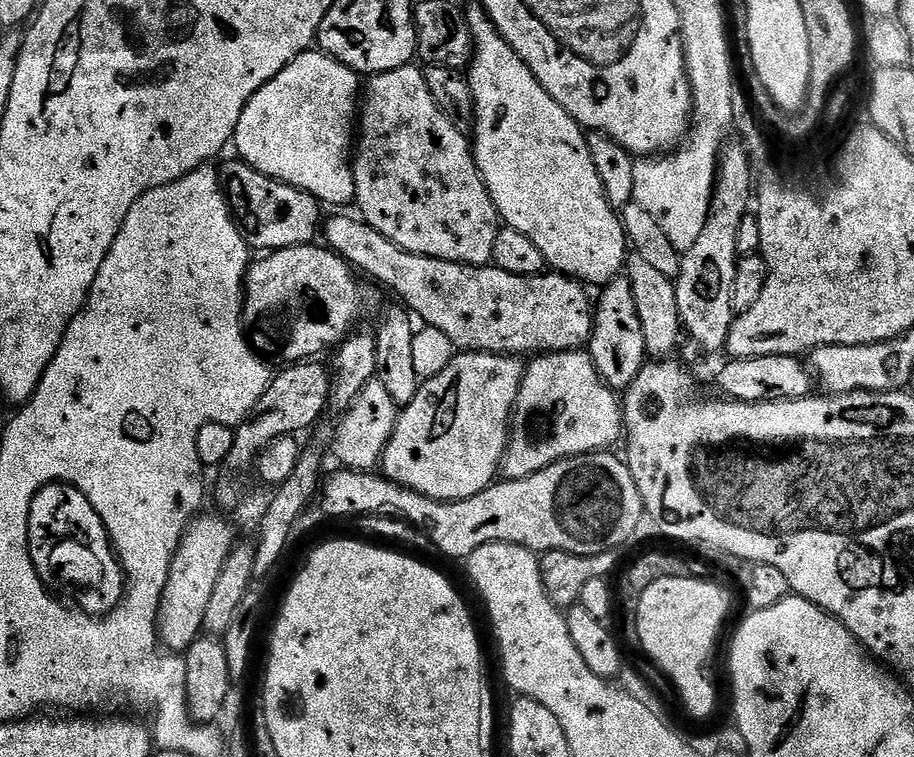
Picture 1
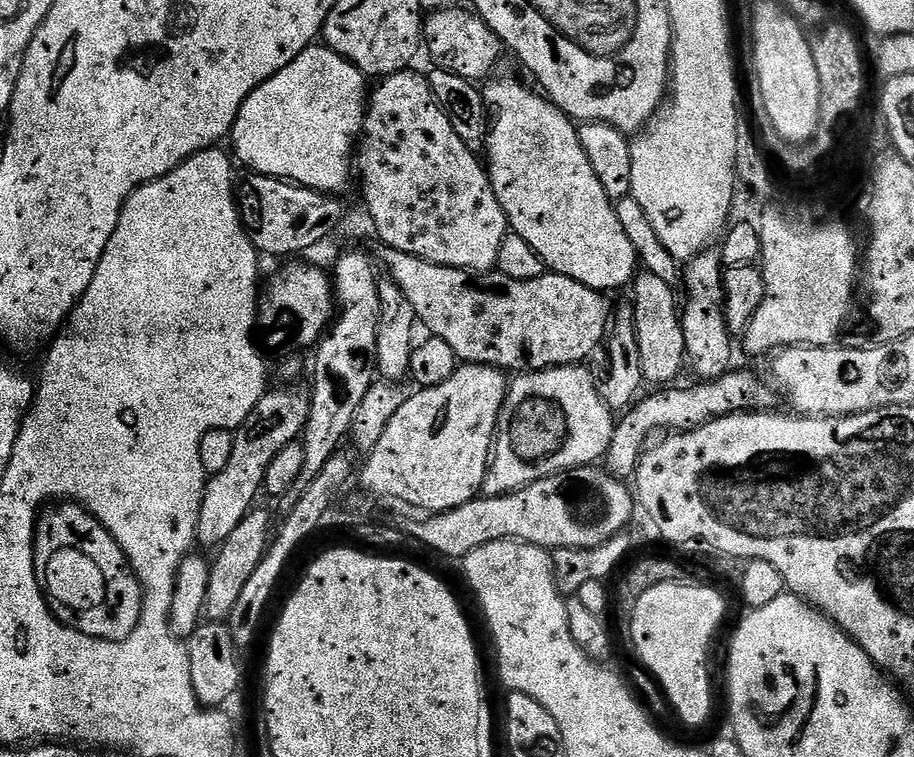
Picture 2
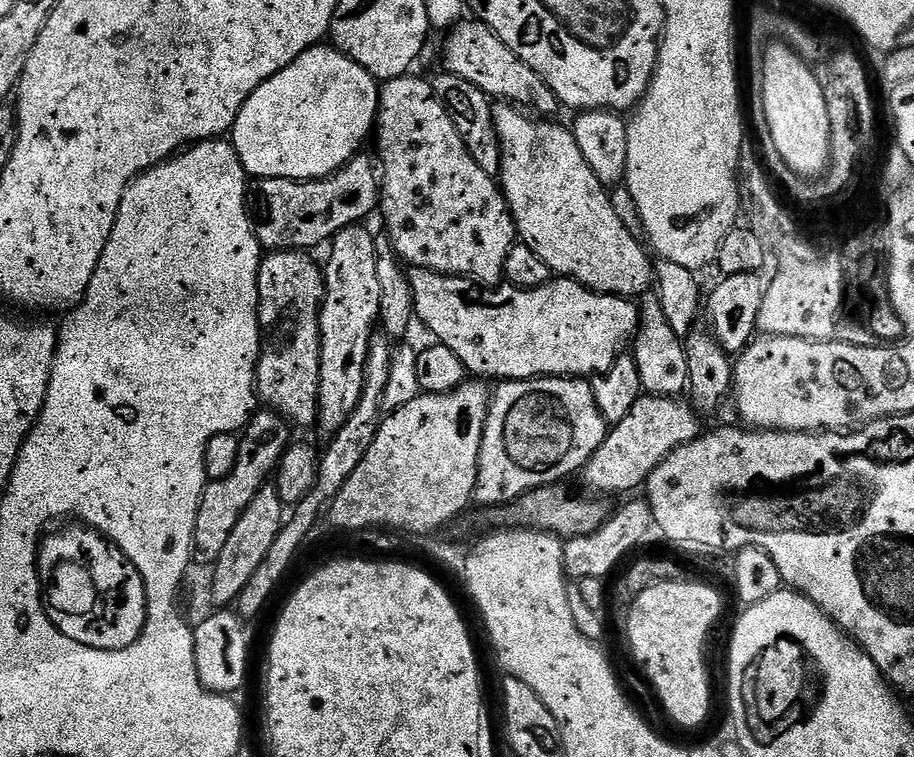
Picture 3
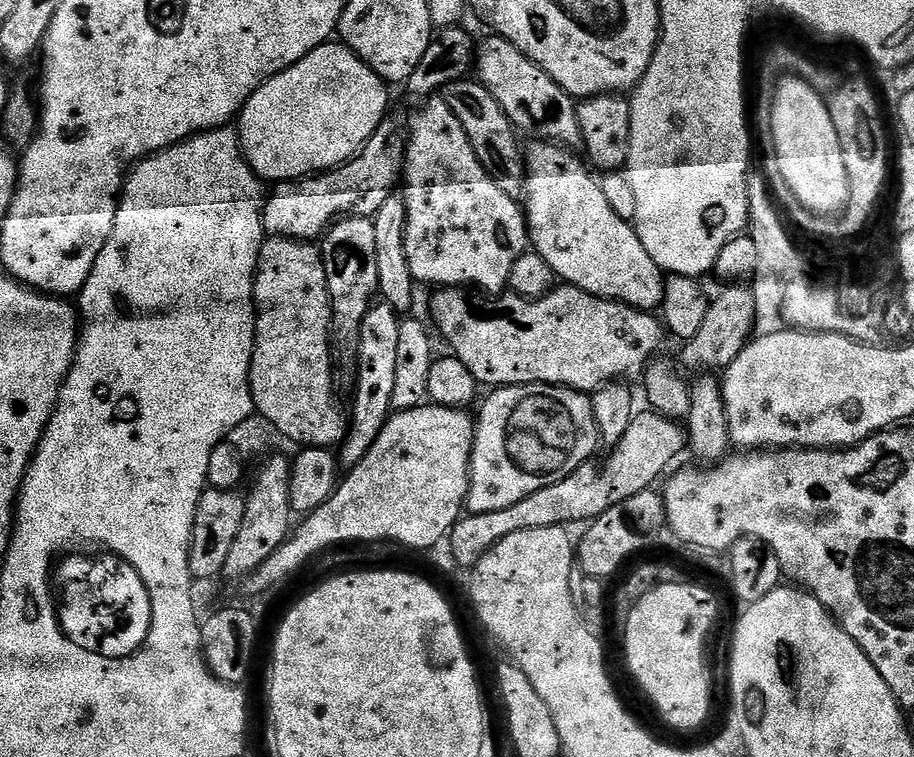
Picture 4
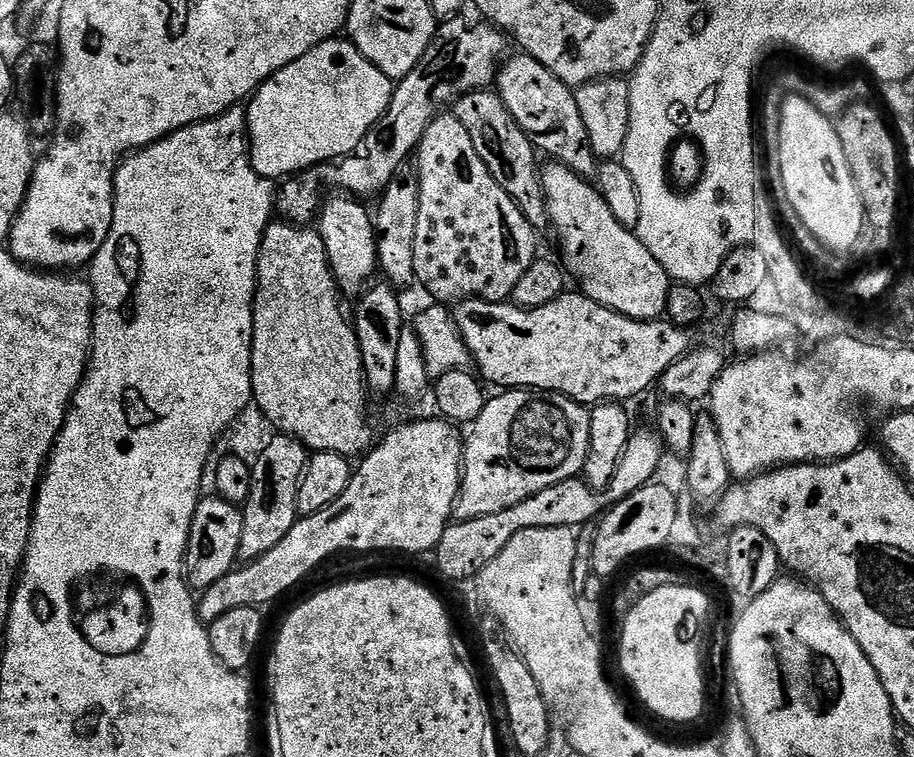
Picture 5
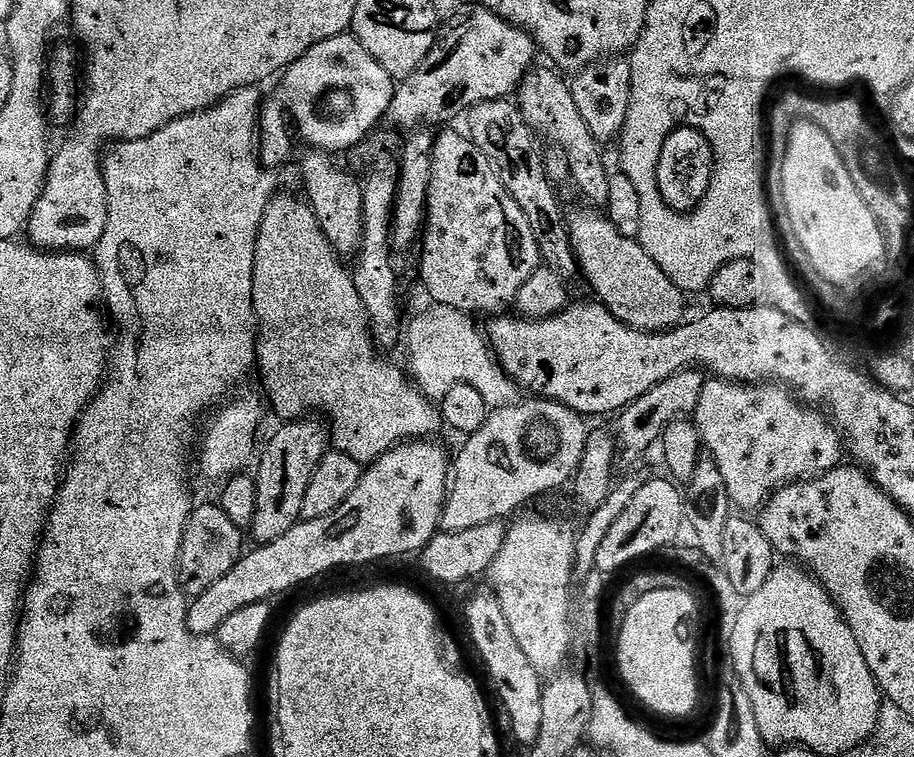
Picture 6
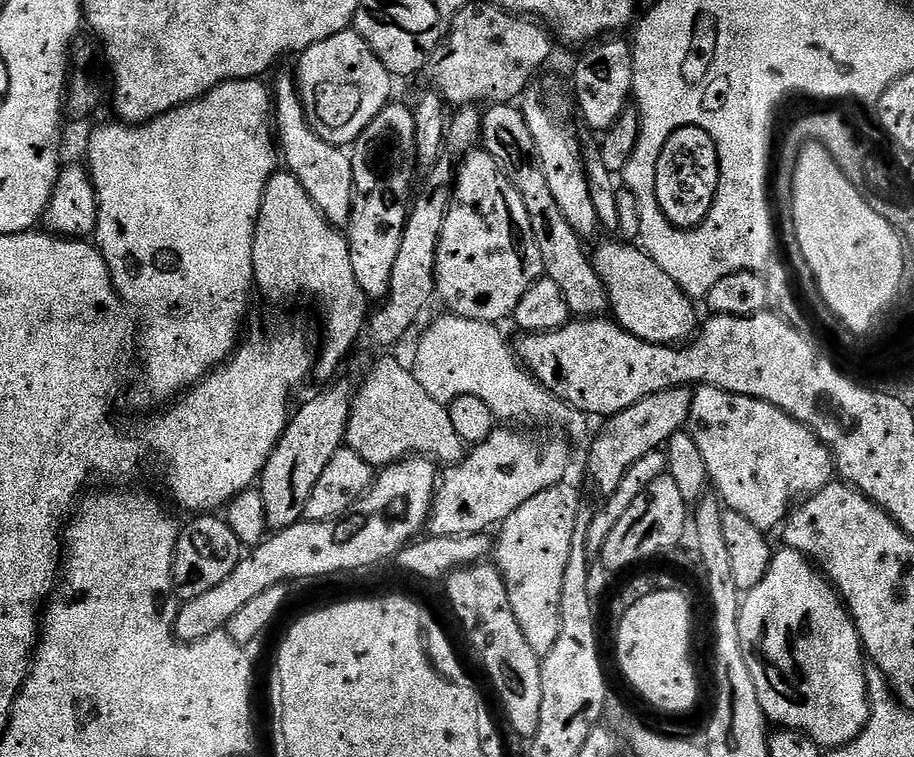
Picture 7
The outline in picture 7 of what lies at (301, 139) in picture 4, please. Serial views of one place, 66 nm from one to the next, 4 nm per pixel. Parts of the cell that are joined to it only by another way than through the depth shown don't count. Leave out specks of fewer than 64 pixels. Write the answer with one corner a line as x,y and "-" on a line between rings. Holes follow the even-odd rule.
355,30
339,32
310,46
299,53
298,60
300,65
294,71
294,79
300,86
308,121
326,142
352,145
393,99
394,77

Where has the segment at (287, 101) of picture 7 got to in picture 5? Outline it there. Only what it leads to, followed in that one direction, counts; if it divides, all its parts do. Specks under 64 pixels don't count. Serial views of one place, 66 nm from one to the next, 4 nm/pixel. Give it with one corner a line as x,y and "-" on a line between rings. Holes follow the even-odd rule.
332,194
323,201
318,213
318,231
326,246
330,270
341,293
348,298
359,297
373,283
378,272
374,216
360,204
363,203
351,194

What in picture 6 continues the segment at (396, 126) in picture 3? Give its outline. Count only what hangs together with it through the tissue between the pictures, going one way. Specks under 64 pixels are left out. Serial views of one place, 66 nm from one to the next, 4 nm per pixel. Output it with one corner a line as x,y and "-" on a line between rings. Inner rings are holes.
444,132
436,136
428,210
424,213
422,239
418,244
420,280
432,304
454,306
454,310
469,314
500,314
515,305
518,290
522,290
530,274
541,267
540,251
526,214
522,214
518,202
510,198
506,186
502,186
496,167
489,162
486,154
482,154
482,150
478,150
473,140
460,132

